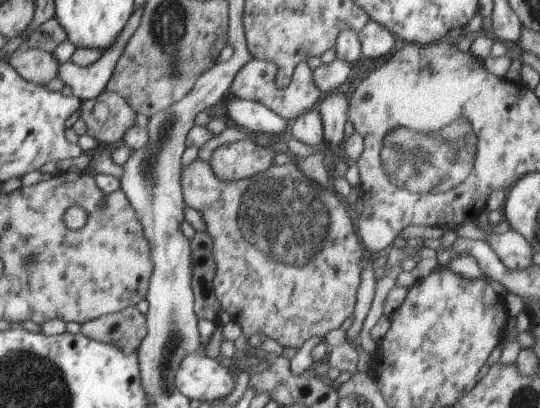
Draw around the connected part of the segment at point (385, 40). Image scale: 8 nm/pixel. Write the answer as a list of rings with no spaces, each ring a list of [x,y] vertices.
[[[371,19],[359,31],[358,38],[362,55],[369,59],[377,59],[391,53],[397,43],[393,33],[386,26]]]

